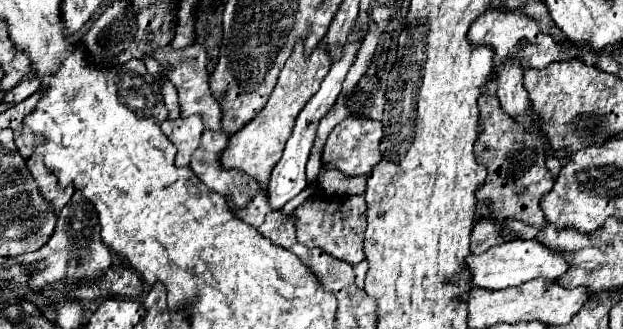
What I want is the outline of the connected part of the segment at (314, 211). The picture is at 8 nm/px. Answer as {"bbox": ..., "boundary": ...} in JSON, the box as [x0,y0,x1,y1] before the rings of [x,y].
{"bbox":[290,195,366,265],"boundary":[[[350,195],[344,199],[342,197],[310,199],[304,205],[296,207],[290,217],[294,219],[298,243],[306,247],[322,247],[326,253],[350,265],[358,265],[364,259],[362,239],[366,229],[366,201],[362,195]]]}

